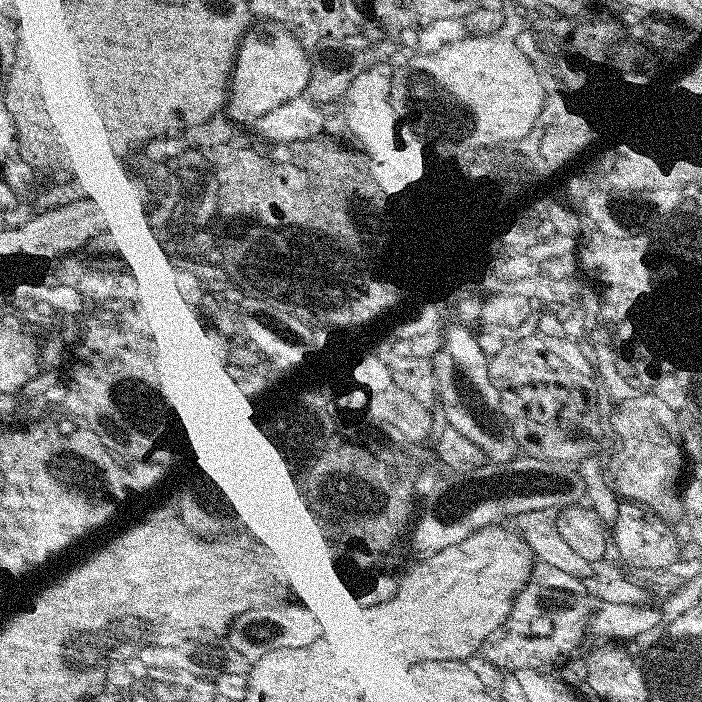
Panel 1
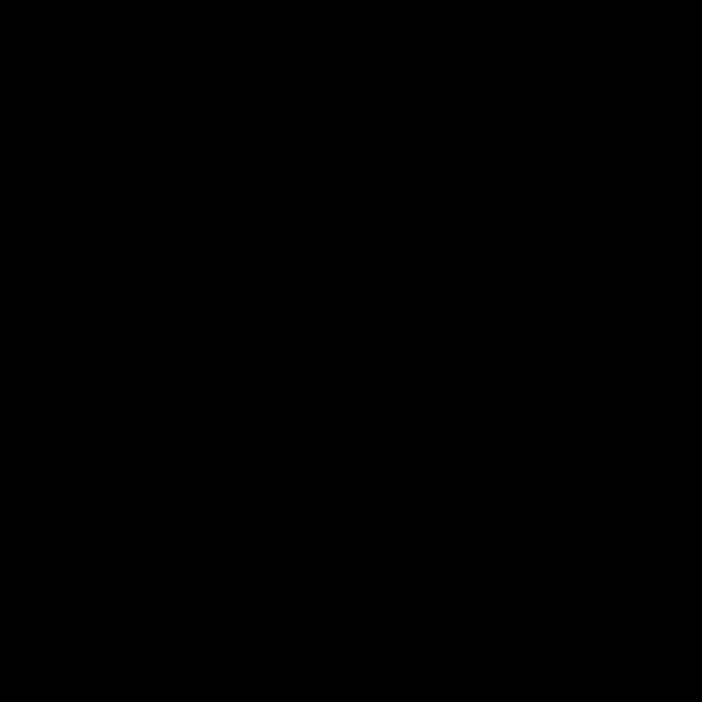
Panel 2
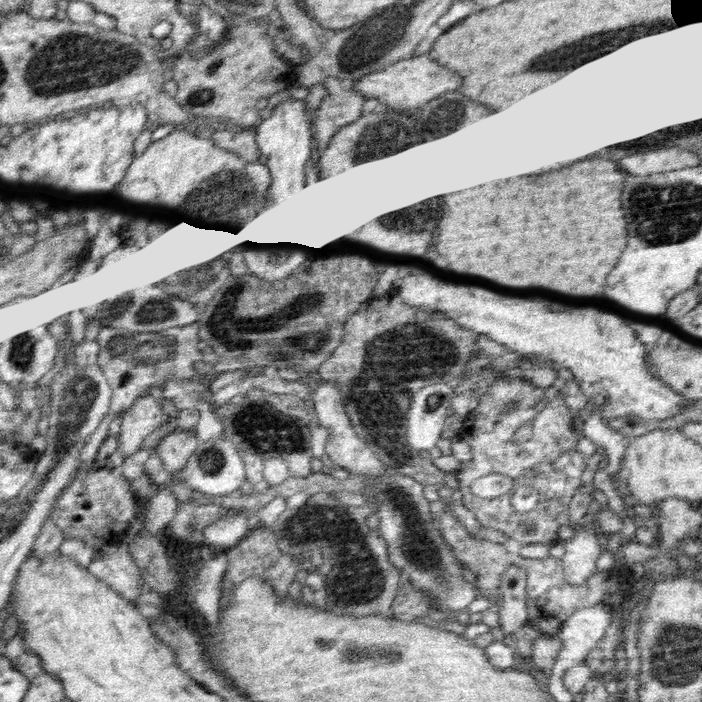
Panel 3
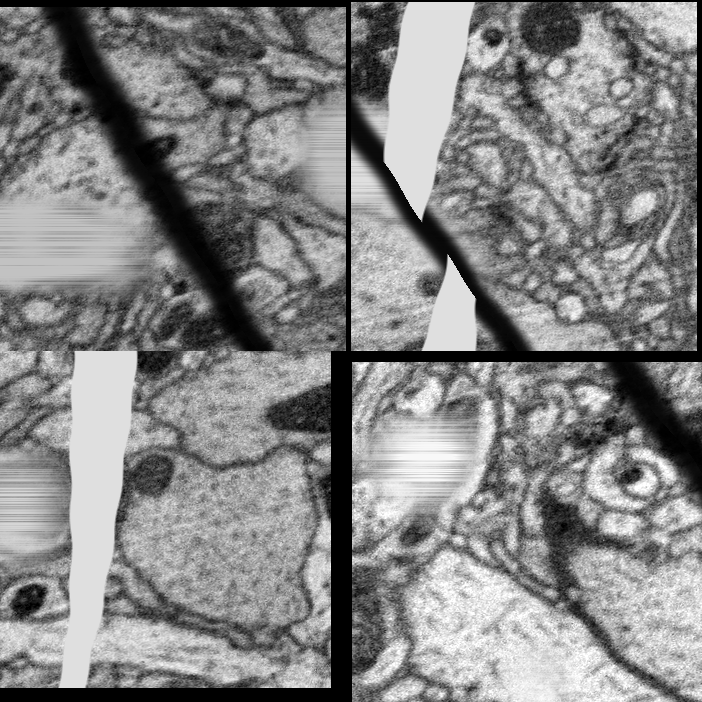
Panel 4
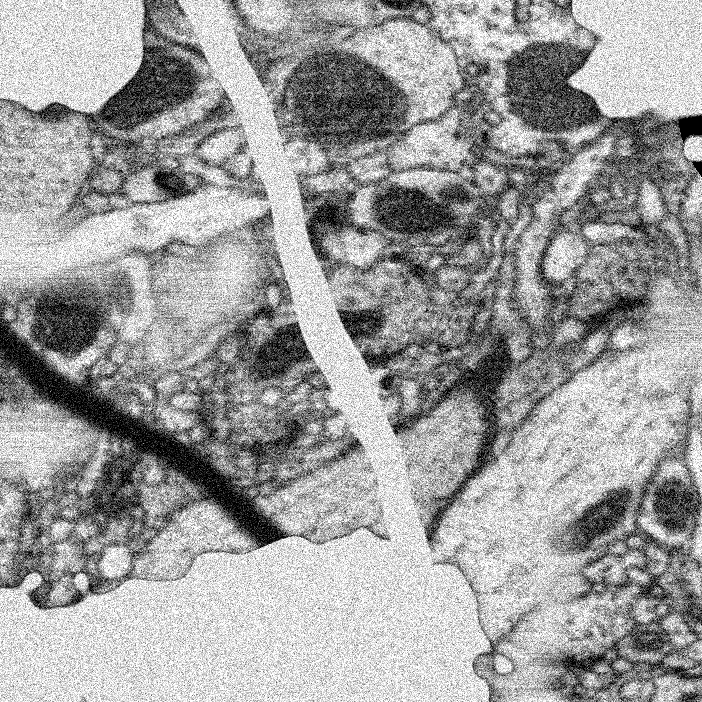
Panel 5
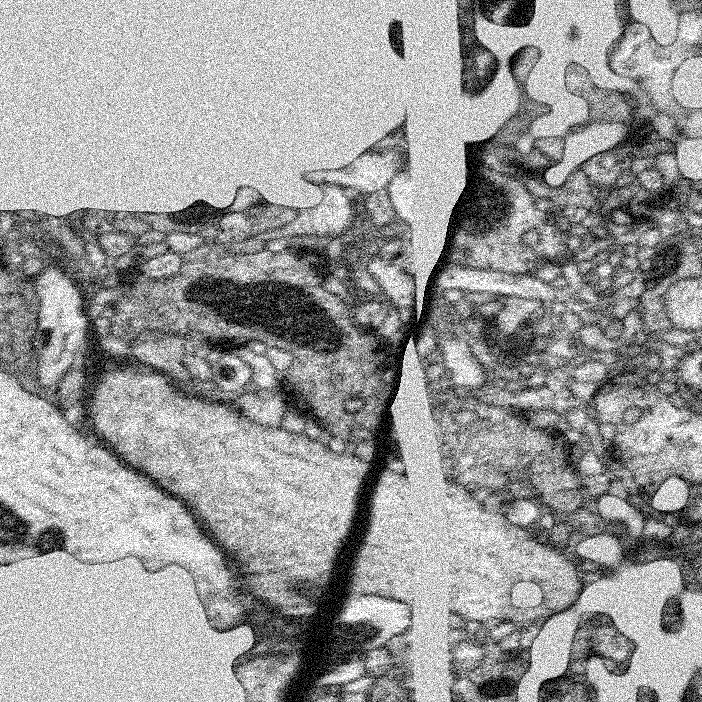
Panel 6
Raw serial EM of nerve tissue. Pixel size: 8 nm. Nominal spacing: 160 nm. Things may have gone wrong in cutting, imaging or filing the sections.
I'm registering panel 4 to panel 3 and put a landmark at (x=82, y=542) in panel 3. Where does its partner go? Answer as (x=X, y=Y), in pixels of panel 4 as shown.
(x=492, y=556)

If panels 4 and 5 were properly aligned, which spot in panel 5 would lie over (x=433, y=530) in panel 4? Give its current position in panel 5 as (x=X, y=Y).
(x=576, y=377)

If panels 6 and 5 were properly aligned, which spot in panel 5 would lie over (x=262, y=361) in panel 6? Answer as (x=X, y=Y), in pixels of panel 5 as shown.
(x=317, y=397)

